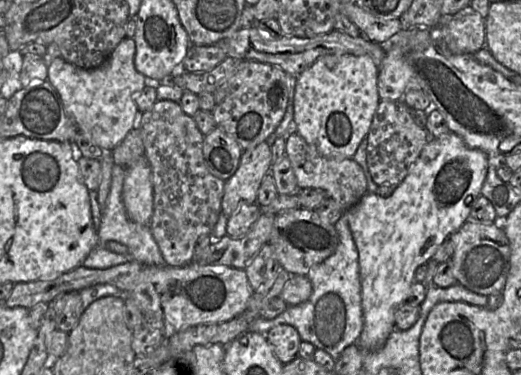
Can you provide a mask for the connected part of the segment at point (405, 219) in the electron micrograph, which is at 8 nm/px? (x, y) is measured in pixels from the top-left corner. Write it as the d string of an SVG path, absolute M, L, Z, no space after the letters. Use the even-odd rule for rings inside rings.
M450 131L429 139L405 178L390 196L382 197L377 193L367 192L345 211L359 253L364 325L356 344L362 350L362 355L363 351L380 349L396 330L395 313L401 305L407 303L411 286L415 283L416 269L426 264L438 246L469 220L473 201L481 195L488 167L488 156L484 152L467 147L459 135Z

